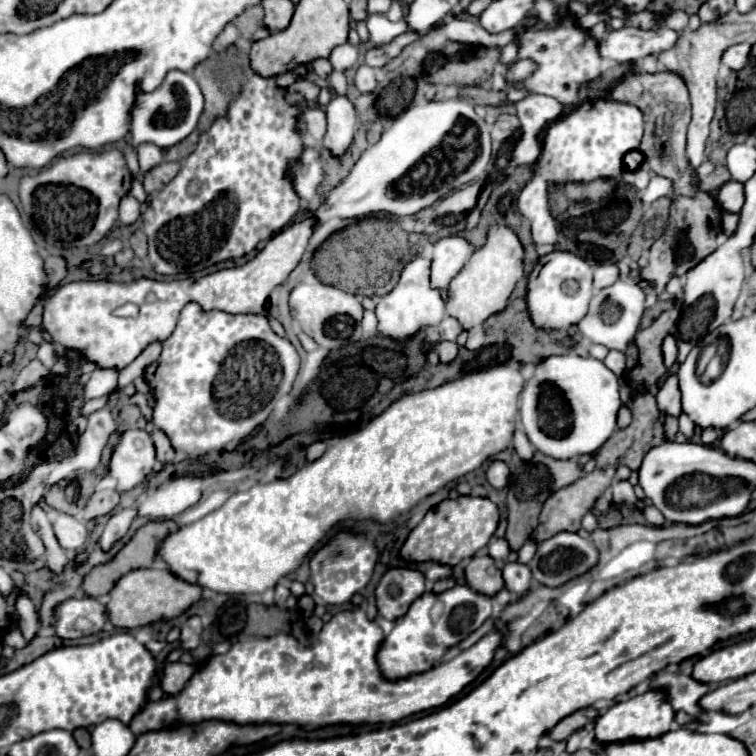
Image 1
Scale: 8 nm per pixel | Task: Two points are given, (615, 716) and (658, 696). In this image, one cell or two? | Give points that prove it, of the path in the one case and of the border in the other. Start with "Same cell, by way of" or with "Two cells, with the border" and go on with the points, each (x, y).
Same cell, by way of (615, 713)

